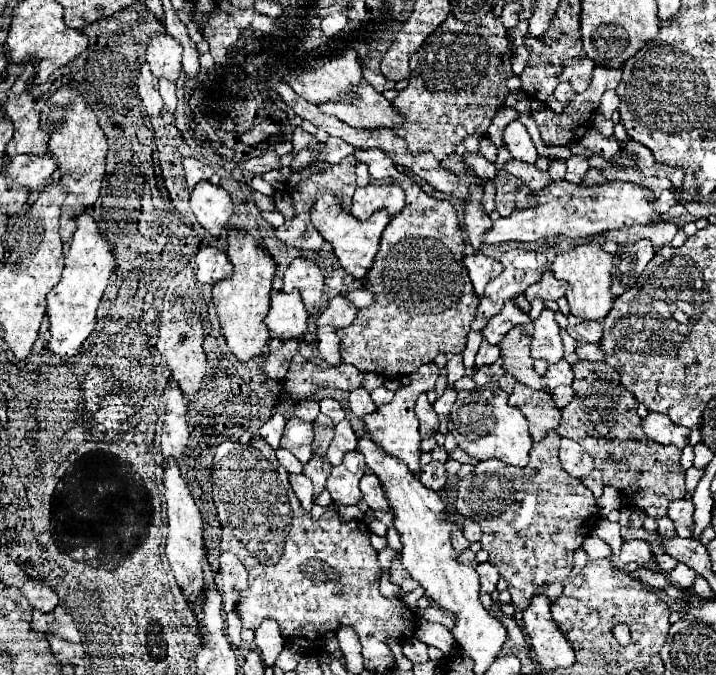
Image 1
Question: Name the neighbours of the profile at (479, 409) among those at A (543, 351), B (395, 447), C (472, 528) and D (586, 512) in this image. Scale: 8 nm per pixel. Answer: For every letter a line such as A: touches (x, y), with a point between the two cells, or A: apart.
A: apart
B: apart
C: apart
D: touches (508, 463)

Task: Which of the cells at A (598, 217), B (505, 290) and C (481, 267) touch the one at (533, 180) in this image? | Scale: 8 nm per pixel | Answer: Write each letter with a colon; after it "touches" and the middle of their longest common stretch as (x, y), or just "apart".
A: touches (544, 187)
B: apart
C: apart

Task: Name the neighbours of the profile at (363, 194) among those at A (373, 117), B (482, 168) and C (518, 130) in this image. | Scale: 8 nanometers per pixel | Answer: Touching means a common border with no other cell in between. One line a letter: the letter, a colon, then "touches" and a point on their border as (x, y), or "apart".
A: apart
B: apart
C: apart

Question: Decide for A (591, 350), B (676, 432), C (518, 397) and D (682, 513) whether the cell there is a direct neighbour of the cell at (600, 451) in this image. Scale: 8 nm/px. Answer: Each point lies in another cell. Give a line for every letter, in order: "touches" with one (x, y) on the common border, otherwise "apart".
A: touches (591, 361)
B: touches (657, 441)
C: touches (561, 420)
D: touches (671, 502)

